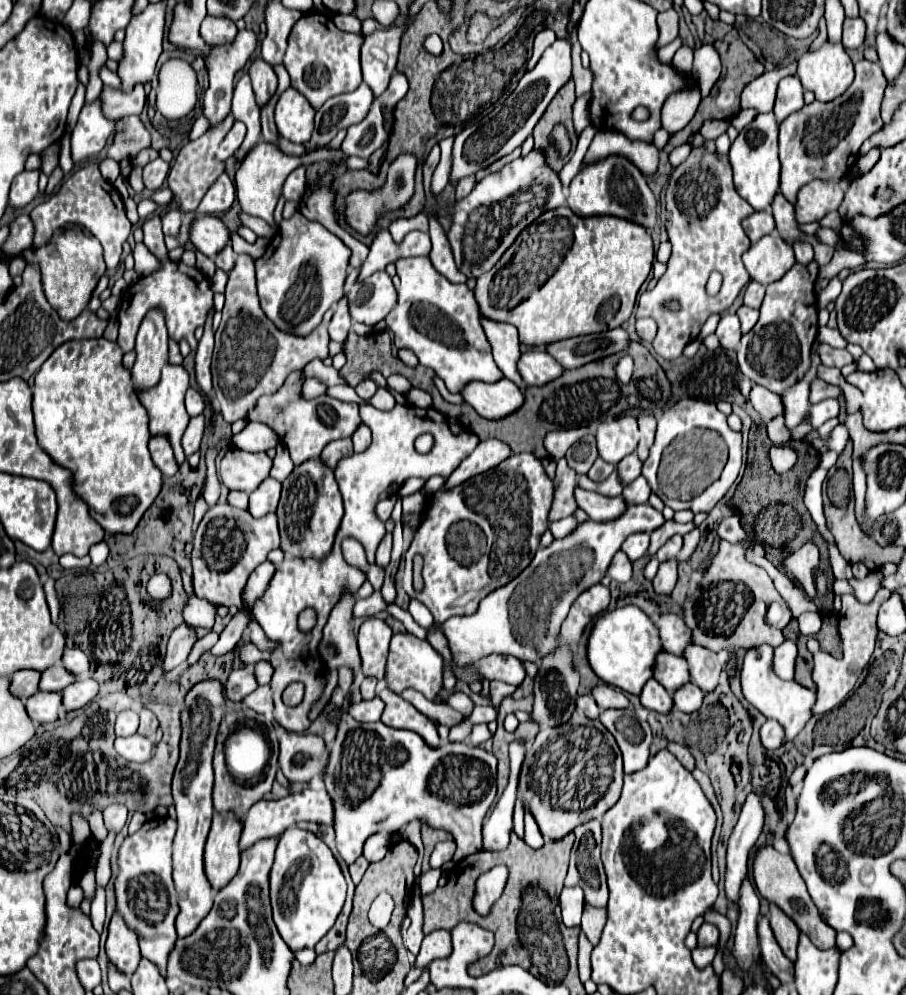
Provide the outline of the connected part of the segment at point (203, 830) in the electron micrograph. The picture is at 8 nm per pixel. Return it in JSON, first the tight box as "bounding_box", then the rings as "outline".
{"bounding_box":[172,681,226,937],"outline":[[[202,681],[196,683],[184,699],[182,707],[182,743],[180,743],[180,761],[176,765],[172,795],[176,805],[176,821],[178,831],[174,837],[174,885],[178,893],[180,913],[176,917],[176,933],[178,937],[188,937],[202,917],[212,909],[214,891],[204,873],[204,843],[212,823],[212,785],[214,785],[214,769],[212,769],[212,753],[216,745],[218,725],[226,713],[224,709],[226,697],[220,681]]]}

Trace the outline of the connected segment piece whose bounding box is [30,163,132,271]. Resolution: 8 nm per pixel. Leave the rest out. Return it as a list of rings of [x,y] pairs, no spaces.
[[[90,163],[78,169],[76,173],[72,173],[52,197],[48,197],[44,203],[36,205],[30,211],[30,219],[34,221],[32,249],[40,249],[48,245],[52,233],[56,229],[62,229],[64,225],[84,225],[84,229],[90,231],[104,247],[104,261],[108,271],[114,271],[114,267],[120,263],[122,245],[132,229],[132,223],[126,219],[120,193],[106,179],[102,179],[96,163]]]

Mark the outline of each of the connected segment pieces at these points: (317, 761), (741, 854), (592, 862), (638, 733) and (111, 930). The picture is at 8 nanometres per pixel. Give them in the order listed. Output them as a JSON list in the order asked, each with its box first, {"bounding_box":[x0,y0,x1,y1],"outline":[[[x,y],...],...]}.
[{"bounding_box":[280,733,328,781],"outline":[[[282,733],[280,737],[280,769],[288,781],[310,781],[312,777],[324,777],[328,761],[328,749],[316,735]]]},{"bounding_box":[724,793,764,903],"outline":[[[750,793],[740,819],[730,835],[728,851],[726,851],[726,875],[724,875],[724,891],[730,903],[738,903],[738,893],[744,877],[748,875],[748,855],[756,845],[756,839],[762,833],[764,825],[764,811],[760,805],[760,797]]]},{"bounding_box":[565,821,608,907],"outline":[[[588,821],[588,823],[578,825],[578,829],[574,829],[574,835],[576,835],[576,839],[574,839],[572,855],[576,855],[576,867],[578,867],[578,871],[576,871],[576,869],[570,869],[569,862],[565,886],[572,887],[578,885],[578,881],[580,881],[580,877],[582,877],[582,881],[586,883],[584,893],[586,893],[588,905],[592,905],[592,907],[604,907],[606,901],[608,901],[608,885],[606,885],[604,865],[602,865],[602,861],[600,861],[600,839],[602,839],[602,837],[600,837],[600,821]]]},{"bounding_box":[600,709,652,773],"outline":[[[608,709],[600,715],[600,723],[614,735],[622,759],[624,773],[636,773],[646,767],[650,759],[650,743],[652,731],[648,723],[640,721],[634,709]]]},{"bounding_box":[106,911,140,975],"outline":[[[116,911],[108,925],[106,939],[106,955],[108,959],[126,975],[132,975],[140,963],[140,947],[138,935],[122,921],[122,915]]]}]

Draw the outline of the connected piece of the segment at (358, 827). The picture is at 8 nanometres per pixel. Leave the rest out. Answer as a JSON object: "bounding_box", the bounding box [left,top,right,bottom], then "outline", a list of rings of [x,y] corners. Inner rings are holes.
{"bounding_box":[324,713,496,865],"outline":[[[348,713],[342,715],[340,719],[340,725],[338,725],[338,733],[336,733],[336,739],[334,739],[334,745],[330,749],[330,761],[328,761],[328,775],[324,777],[326,781],[326,791],[330,793],[330,799],[334,801],[334,831],[336,831],[336,847],[342,855],[342,859],[350,865],[354,863],[356,857],[362,855],[362,847],[364,847],[364,841],[374,835],[374,833],[392,833],[392,831],[398,831],[402,829],[406,823],[410,823],[412,819],[422,819],[424,823],[428,823],[430,827],[436,827],[436,829],[446,829],[454,835],[456,839],[456,853],[452,857],[452,861],[456,864],[462,861],[464,857],[476,853],[478,849],[482,849],[482,821],[484,821],[484,815],[488,813],[488,809],[492,807],[492,803],[496,801],[496,757],[488,751],[484,751],[482,747],[468,747],[466,743],[446,743],[444,747],[438,747],[438,749],[430,749],[420,735],[412,733],[412,731],[402,731],[402,729],[392,729],[392,727],[386,727],[382,721],[378,723],[358,723],[354,721]]]}

